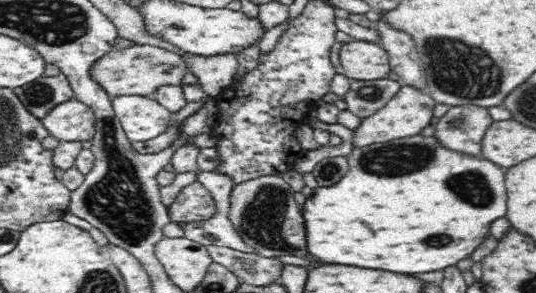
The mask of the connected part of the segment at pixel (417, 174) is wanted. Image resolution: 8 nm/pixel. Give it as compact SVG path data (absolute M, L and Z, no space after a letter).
M421 133L385 144L358 147L345 158L351 171L337 185L315 189L303 207L307 249L317 261L407 275L441 271L471 257L491 237L491 224L506 217L508 195L501 166L481 156L453 151L434 135L425 137Z

